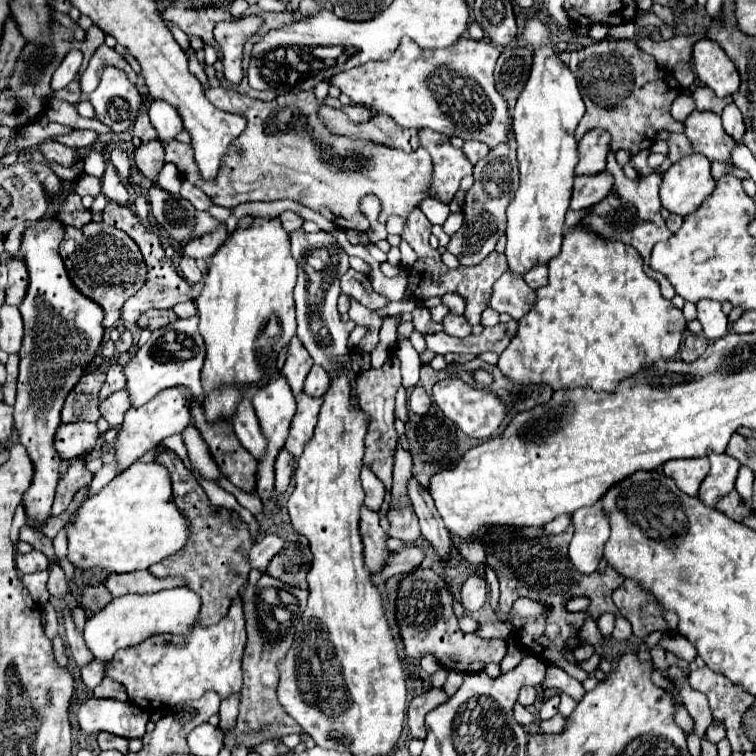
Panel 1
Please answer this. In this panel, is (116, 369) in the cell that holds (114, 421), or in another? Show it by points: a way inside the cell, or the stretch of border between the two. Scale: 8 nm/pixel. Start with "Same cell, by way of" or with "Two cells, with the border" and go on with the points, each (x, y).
Two cells, with the border (100, 400), (106, 399), (109, 395), (112, 395), (117, 391), (124, 390)

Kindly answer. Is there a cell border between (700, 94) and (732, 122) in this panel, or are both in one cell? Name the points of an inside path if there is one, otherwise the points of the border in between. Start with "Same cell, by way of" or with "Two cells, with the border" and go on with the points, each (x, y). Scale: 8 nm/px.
Two cells, with the border (720, 115), (722, 114), (723, 109), (733, 102)

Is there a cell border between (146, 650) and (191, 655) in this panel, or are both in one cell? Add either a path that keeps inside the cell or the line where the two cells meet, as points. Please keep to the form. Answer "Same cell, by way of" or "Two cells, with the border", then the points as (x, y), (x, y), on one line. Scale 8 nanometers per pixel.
Same cell, by way of (168, 649)

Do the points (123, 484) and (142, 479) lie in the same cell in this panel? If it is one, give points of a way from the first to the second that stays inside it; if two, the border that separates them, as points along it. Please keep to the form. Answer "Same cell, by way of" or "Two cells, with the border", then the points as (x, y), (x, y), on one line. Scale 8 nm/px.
Same cell, by way of (132, 483)

